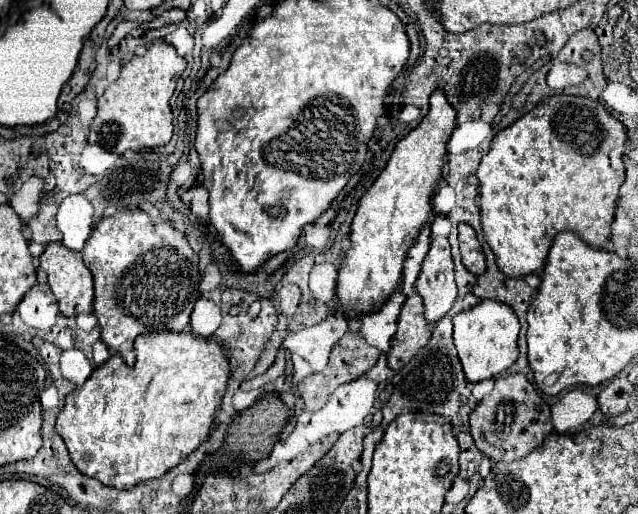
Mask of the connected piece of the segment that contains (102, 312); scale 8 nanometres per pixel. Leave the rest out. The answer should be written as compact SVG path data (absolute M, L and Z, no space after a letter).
M141 209L115 211L93 229L83 249L83 263L95 279L93 313L101 327L101 341L119 351L129 367L135 365L133 341L139 335L189 331L189 315L199 299L197 255L171 223L153 223Z

